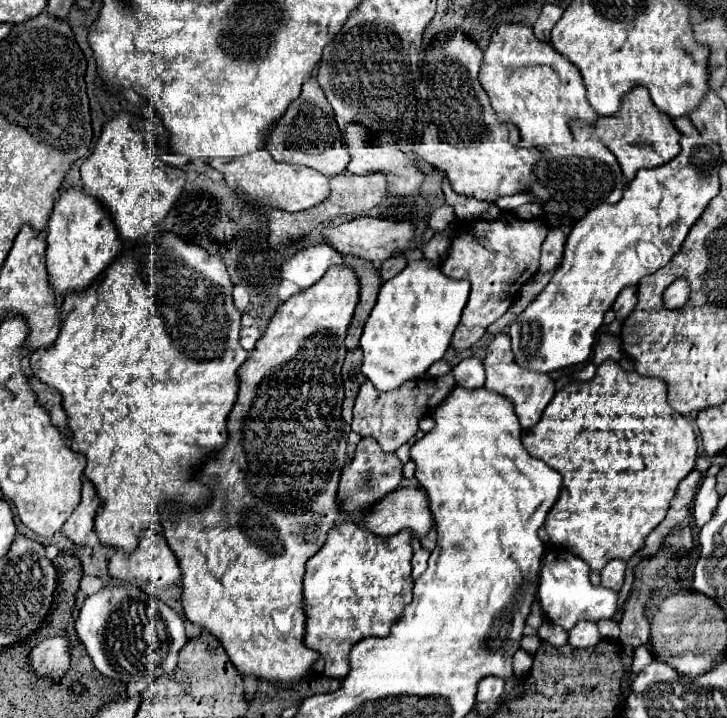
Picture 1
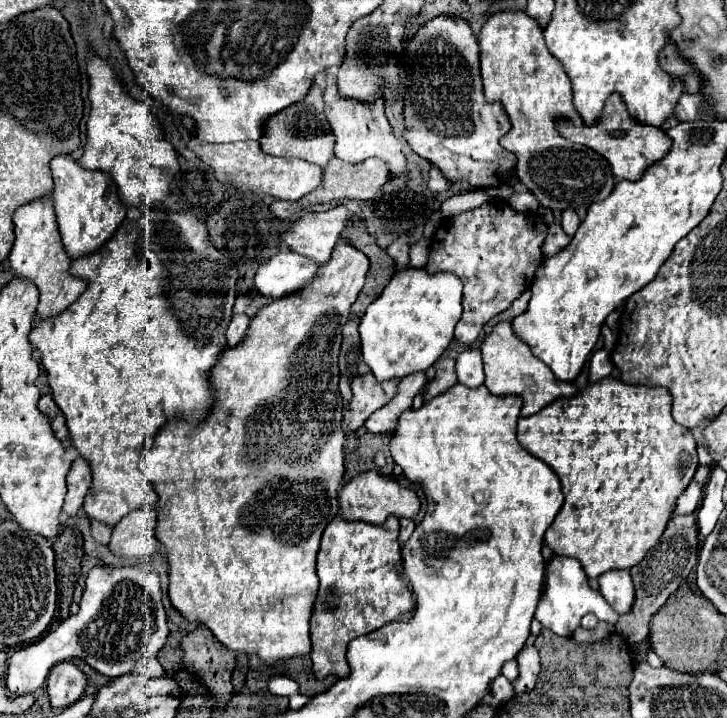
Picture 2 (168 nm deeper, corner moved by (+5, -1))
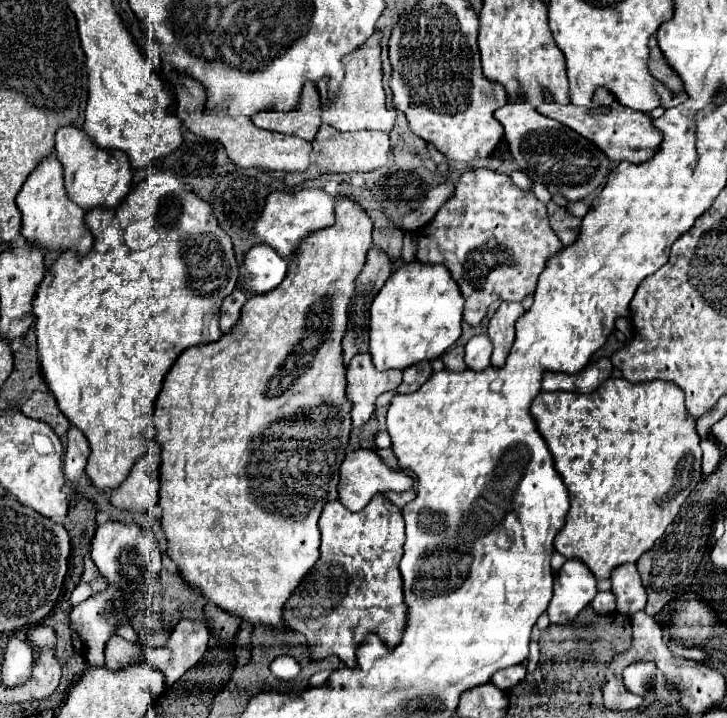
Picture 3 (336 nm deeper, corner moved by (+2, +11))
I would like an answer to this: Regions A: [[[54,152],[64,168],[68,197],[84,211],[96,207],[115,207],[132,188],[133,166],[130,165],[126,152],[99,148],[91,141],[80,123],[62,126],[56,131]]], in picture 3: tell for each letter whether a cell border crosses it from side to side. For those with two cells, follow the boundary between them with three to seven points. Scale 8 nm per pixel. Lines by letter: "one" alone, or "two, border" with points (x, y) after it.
A: one

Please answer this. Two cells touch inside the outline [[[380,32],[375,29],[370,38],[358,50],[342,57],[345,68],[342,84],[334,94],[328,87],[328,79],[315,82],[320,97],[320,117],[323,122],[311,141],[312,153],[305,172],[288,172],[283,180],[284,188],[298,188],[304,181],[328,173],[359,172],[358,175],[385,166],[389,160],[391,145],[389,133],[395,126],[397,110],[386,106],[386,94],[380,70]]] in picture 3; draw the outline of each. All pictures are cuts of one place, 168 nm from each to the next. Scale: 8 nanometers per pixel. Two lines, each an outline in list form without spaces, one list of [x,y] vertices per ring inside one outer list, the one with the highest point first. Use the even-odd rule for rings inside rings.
[[[375,29],[364,45],[342,57],[345,75],[334,94],[331,94],[328,87],[329,78],[315,82],[320,97],[320,117],[323,123],[339,132],[371,130],[390,133],[393,130],[397,110],[386,106],[386,94],[382,86],[383,74],[380,70],[380,47],[380,32]]]
[[[321,124],[316,137],[311,141],[312,153],[309,156],[309,167],[305,172],[288,172],[283,180],[284,188],[298,188],[304,181],[314,179],[328,173],[359,172],[358,175],[385,166],[389,160],[391,145],[389,133],[381,131],[351,131],[339,132],[328,124]]]

